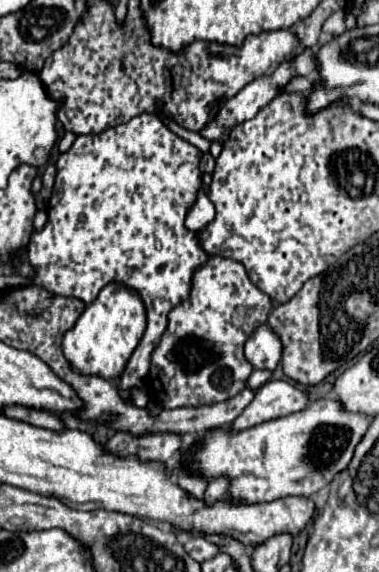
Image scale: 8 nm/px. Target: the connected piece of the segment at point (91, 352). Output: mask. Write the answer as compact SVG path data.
M111 282L107 284L99 296L85 306L83 314L77 318L75 326L63 336L63 354L71 366L75 366L81 374L97 374L107 380L119 378L129 354L137 348L143 332L145 332L145 306L141 296L125 284Z

